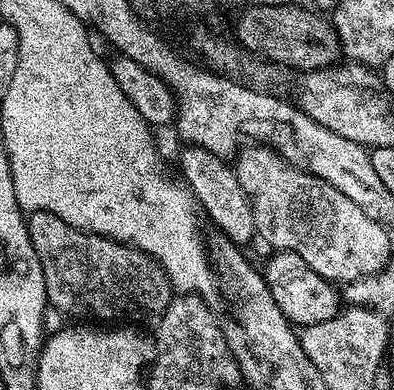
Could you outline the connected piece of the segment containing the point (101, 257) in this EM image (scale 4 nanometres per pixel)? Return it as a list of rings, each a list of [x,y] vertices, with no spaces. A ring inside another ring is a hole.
[[[42,210],[28,215],[27,225],[35,256],[39,256],[39,264],[43,264],[48,305],[52,309],[54,306],[61,314],[70,314],[73,317],[70,319],[96,320],[101,324],[141,324],[137,322],[149,322],[152,318],[153,321],[160,319],[173,301],[175,291],[169,285],[169,277],[165,270],[150,254],[144,254],[136,246],[128,246],[98,234],[85,234],[82,230],[71,228],[71,224],[59,220],[59,216]]]

